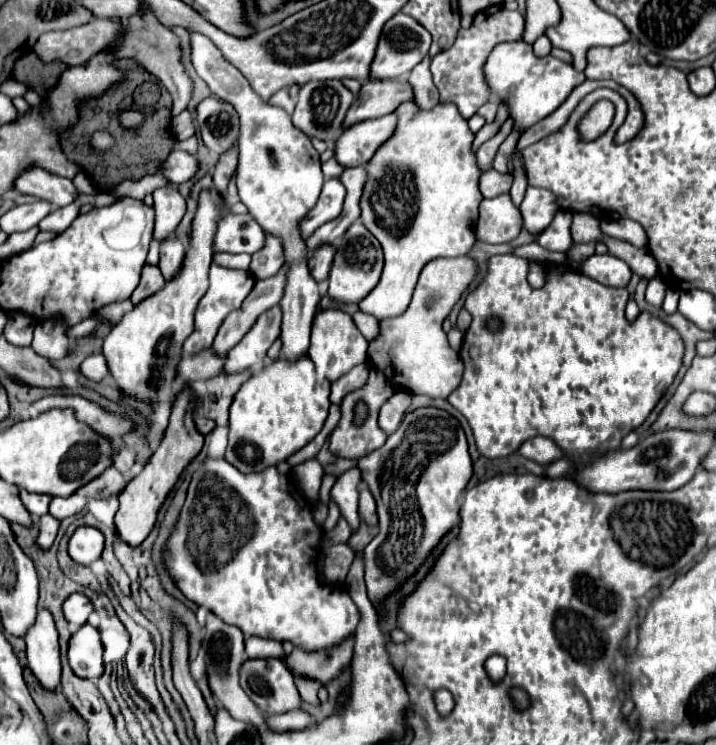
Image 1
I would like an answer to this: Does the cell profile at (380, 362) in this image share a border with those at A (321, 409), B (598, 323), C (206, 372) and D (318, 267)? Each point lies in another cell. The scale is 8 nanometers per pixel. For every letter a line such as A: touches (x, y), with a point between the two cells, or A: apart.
A: apart
B: touches (462, 373)
C: apart
D: apart

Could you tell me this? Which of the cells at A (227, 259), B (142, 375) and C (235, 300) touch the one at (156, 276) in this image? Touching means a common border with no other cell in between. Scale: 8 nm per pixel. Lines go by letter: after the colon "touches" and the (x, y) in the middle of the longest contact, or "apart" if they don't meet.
A: apart
B: touches (150, 294)
C: apart

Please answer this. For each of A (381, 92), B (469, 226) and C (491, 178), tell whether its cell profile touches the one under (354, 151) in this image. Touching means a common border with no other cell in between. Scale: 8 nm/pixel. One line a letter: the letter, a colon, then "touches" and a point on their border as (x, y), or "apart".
A: touches (368, 119)
B: touches (384, 140)
C: apart

